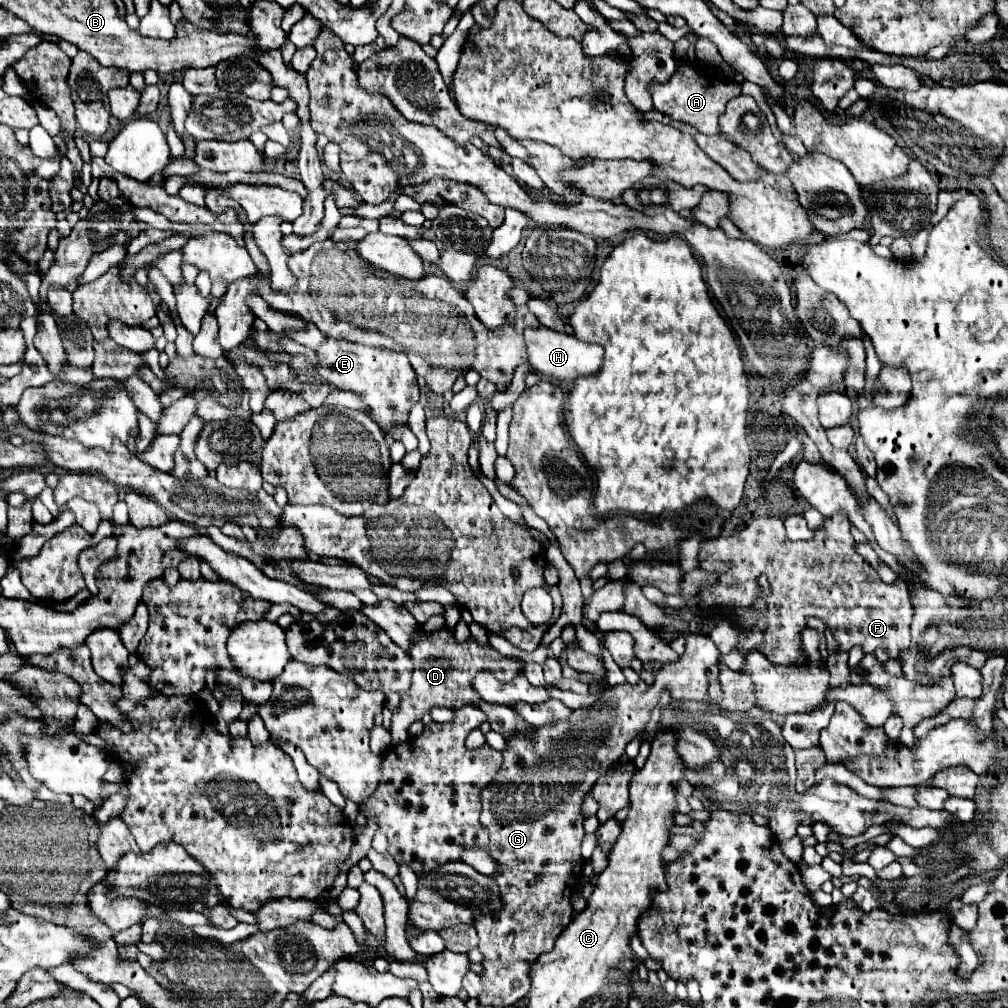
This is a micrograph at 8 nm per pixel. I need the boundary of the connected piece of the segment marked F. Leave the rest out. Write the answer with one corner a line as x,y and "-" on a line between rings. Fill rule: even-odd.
832,514
826,518
824,526
814,530
814,538
808,542
792,542
786,538
784,526
780,518
758,518
744,532
730,538
704,538
698,552
698,564
706,572
716,572
718,582
712,588
700,592
703,606
710,609
732,608
734,614
729,615
729,623
738,630
740,640
734,646
742,654
750,650
760,650
770,658
770,662
778,662
780,666
802,666
806,662
806,654
802,654
802,630
806,628
808,618
820,618
830,634
836,640
836,648
840,652
848,652
852,646
862,646
866,654
874,654
880,662
888,662
890,658
898,658
902,650
910,646
910,596
904,580
896,580
894,584
884,584
876,578
874,570
862,556
855,551
855,541
850,532
852,522
848,514
-
766,574
770,582
770,596
764,598
766,614
760,620
746,622
742,614
754,606
760,598
758,576

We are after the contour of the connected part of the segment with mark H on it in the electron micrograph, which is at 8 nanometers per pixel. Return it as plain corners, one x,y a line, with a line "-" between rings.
526,328
524,330
524,340
526,340
526,352
528,352
528,364
536,374
542,374
546,378
554,378
554,380
564,380
564,382
572,382
576,378
582,376
590,376
596,374
602,366
602,358
604,358
604,350
598,344
588,344
578,340
576,336
566,336
564,332
554,332
550,328

